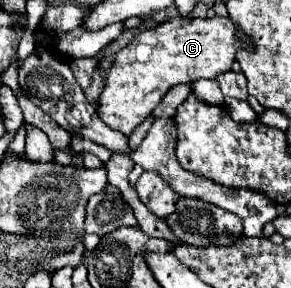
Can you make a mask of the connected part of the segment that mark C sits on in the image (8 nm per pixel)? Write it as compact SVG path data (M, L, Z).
M229 16L201 18L171 18L151 30L141 32L123 48L107 76L107 86L99 98L99 118L113 130L129 136L161 102L165 92L177 84L191 84L199 78L217 78L231 70L237 62L237 52L245 42L237 36L239 28Z

